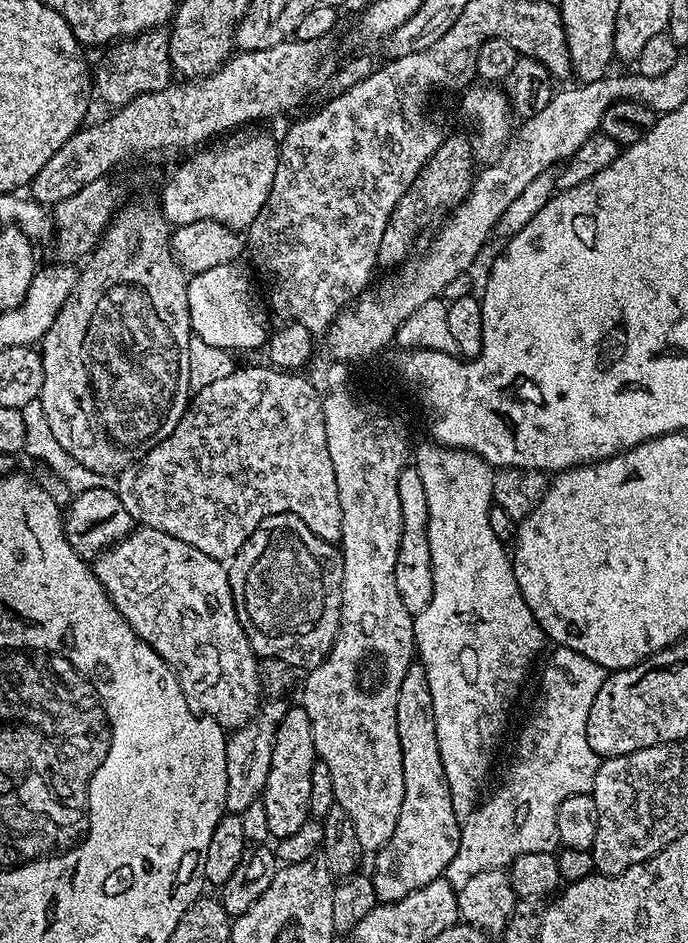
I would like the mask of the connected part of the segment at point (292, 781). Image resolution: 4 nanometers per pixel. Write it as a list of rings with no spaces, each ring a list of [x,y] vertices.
[[[296,706],[285,714],[276,724],[276,737],[270,754],[270,774],[262,799],[266,806],[266,819],[270,821],[270,833],[273,837],[289,836],[297,832],[310,819],[310,778],[312,767],[318,762],[314,734],[310,730],[310,718],[302,706]]]

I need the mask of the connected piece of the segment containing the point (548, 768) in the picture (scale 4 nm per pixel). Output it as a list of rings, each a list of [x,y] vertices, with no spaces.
[[[556,646],[551,650],[540,676],[540,705],[520,728],[516,761],[509,766],[504,785],[484,805],[473,807],[467,813],[468,821],[463,821],[456,853],[446,869],[446,879],[453,886],[463,886],[467,880],[479,877],[488,864],[488,852],[512,843],[524,844],[520,846],[553,843],[558,806],[574,794],[592,791],[602,760],[590,750],[586,718],[590,706],[594,706],[594,698],[598,698],[598,690],[602,690],[606,669],[569,648]]]

